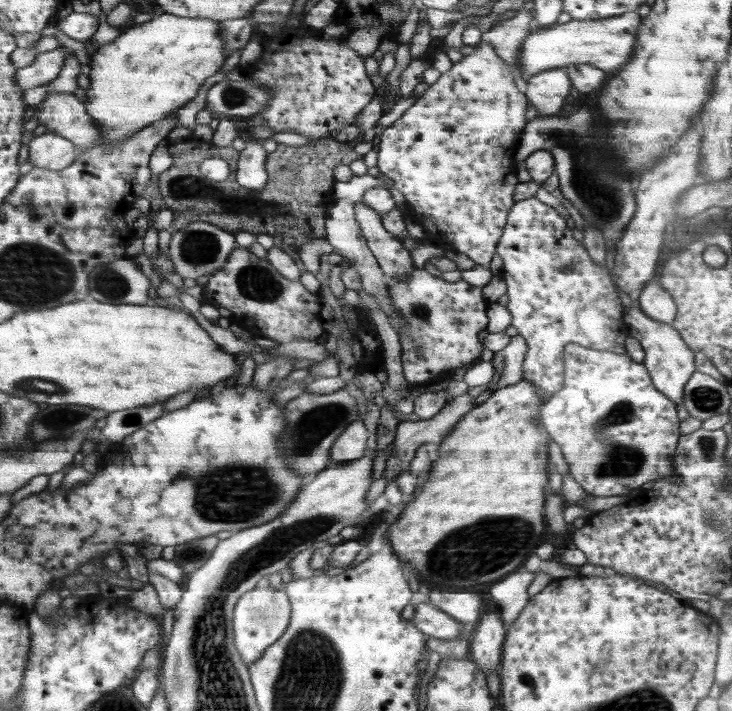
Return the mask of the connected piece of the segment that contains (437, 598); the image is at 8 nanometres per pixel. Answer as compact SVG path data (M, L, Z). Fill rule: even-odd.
M433 588L427 596L430 604L440 607L440 610L469 625L475 625L484 612L480 596L468 590Z

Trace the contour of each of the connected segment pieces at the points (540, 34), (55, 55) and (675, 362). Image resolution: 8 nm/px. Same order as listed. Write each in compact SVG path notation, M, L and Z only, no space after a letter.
M638 12L626 13L610 17L602 21L572 21L560 25L555 23L549 28L533 32L522 42L520 50L520 77L523 82L551 68L563 67L576 63L584 63L612 74L630 62L636 44L636 30L640 26Z
M61 44L50 52L38 54L30 66L17 70L15 78L18 87L26 91L49 83L54 77L58 77L66 56L73 56L73 52Z
M633 297L633 306L626 307L628 330L631 336L638 339L645 352L644 366L650 372L651 380L655 383L656 389L663 391L668 398L676 401L676 404L684 402L684 385L690 380L692 373L696 372L695 351L684 342L684 338L676 330L673 324L662 323L652 319L650 315L638 306L638 301Z

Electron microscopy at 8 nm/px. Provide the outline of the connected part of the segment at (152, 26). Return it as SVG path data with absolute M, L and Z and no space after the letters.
M163 13L136 28L122 31L113 42L92 49L88 75L90 88L86 90L83 104L100 129L99 145L130 137L153 122L164 120L168 113L194 99L204 80L214 76L226 60L219 22L212 18L188 18Z

